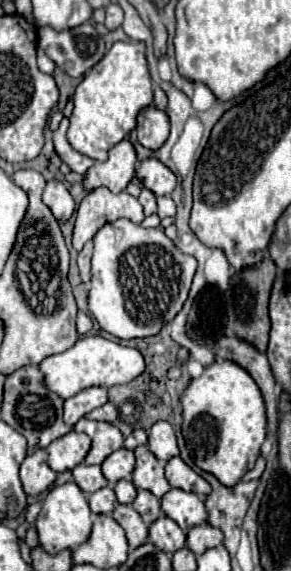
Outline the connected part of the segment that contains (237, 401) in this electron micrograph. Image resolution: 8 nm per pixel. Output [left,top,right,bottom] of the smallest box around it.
[181,360,267,488]

